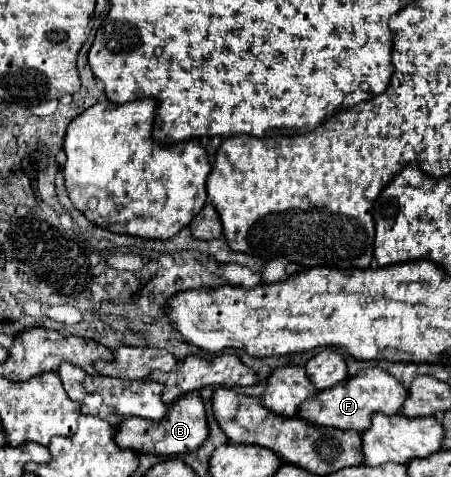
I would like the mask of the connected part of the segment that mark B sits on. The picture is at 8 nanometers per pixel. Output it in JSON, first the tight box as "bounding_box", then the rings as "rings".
{"bounding_box":[114,392,208,456],"rings":[[[192,392],[192,394],[184,394],[184,396],[176,398],[168,406],[168,414],[158,422],[150,422],[146,418],[134,418],[134,416],[124,418],[124,422],[118,424],[114,436],[116,436],[114,440],[120,448],[128,448],[128,450],[134,450],[140,454],[170,456],[170,454],[192,452],[192,450],[200,448],[208,436],[208,422],[206,422],[206,412],[204,412],[200,394]]]}

